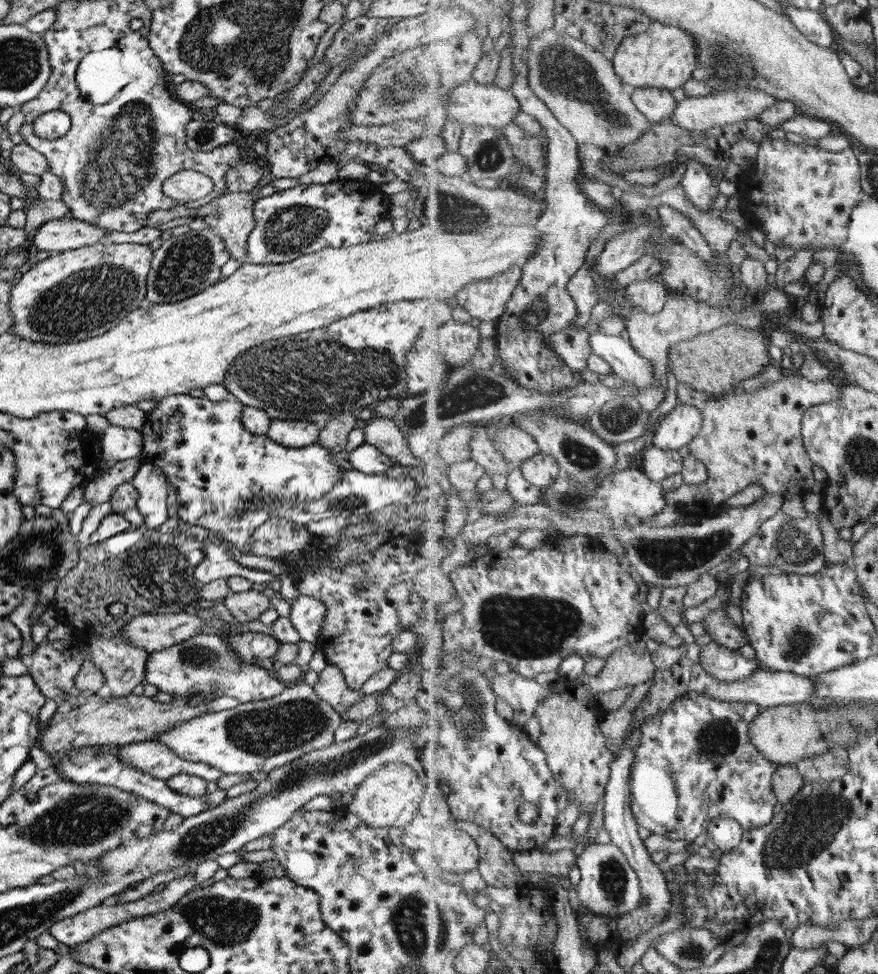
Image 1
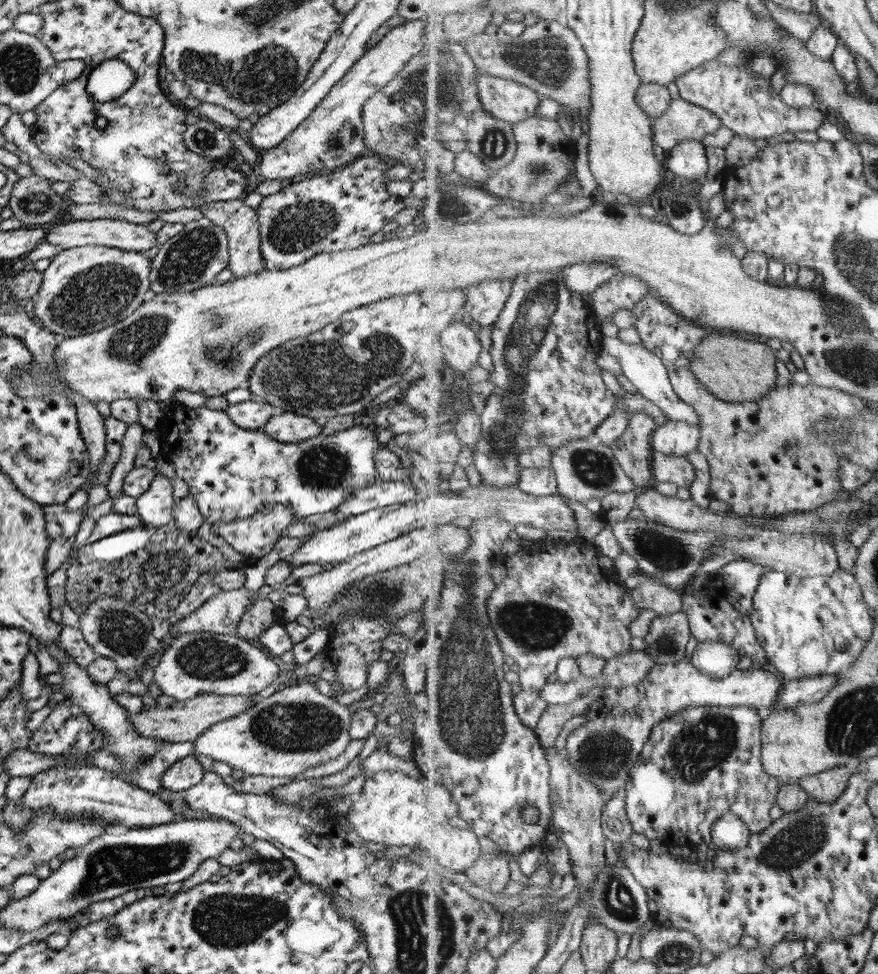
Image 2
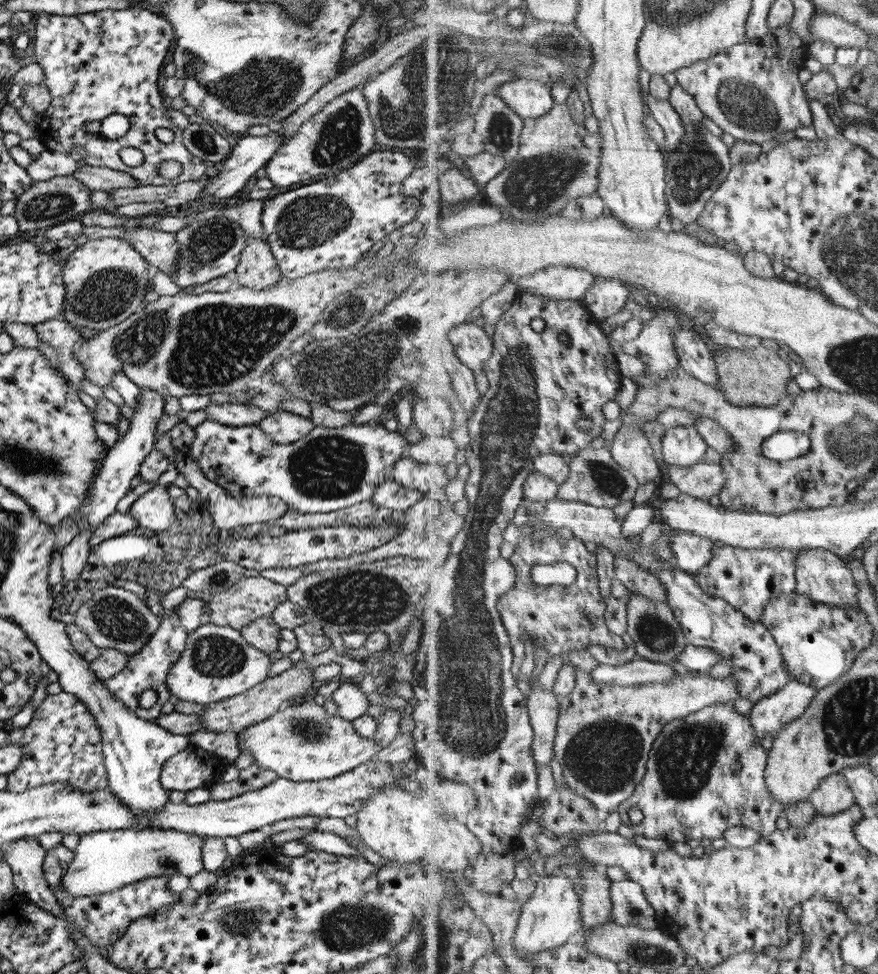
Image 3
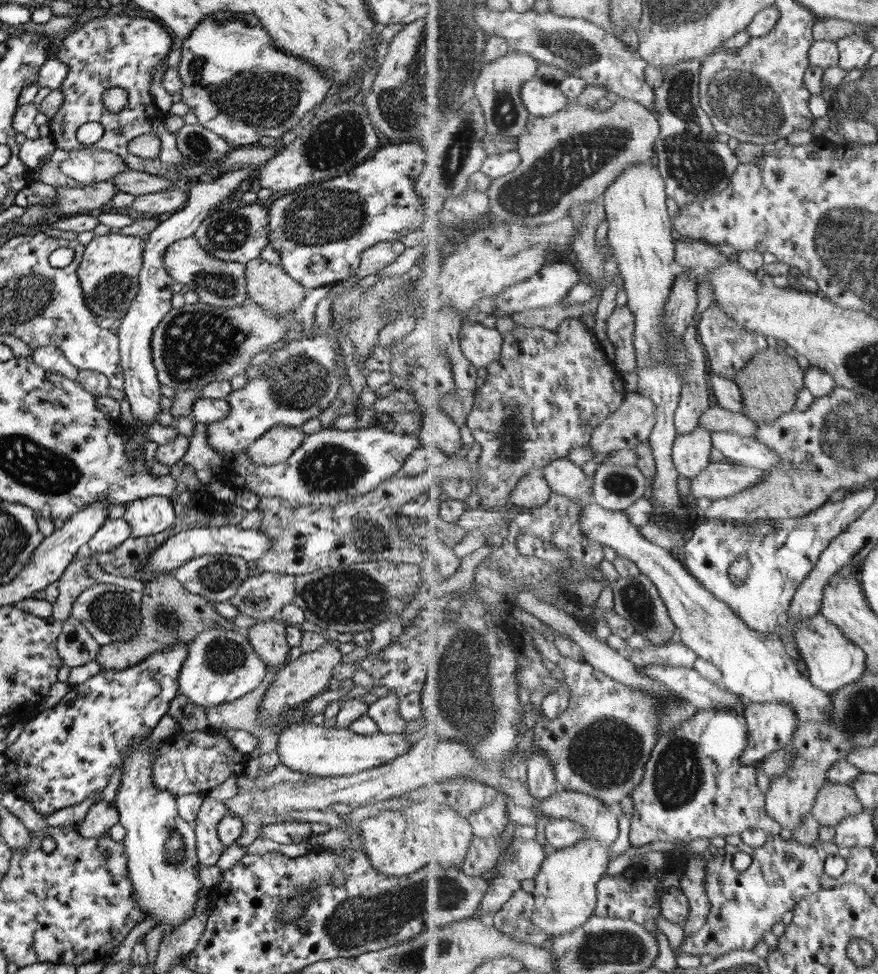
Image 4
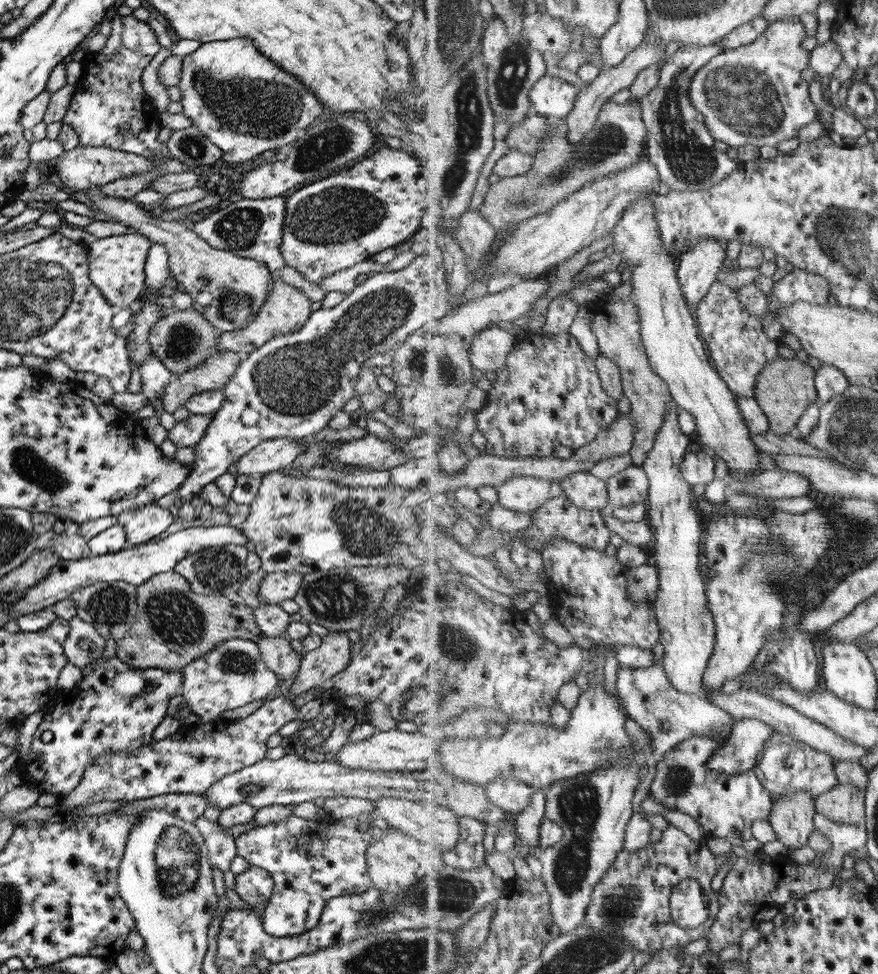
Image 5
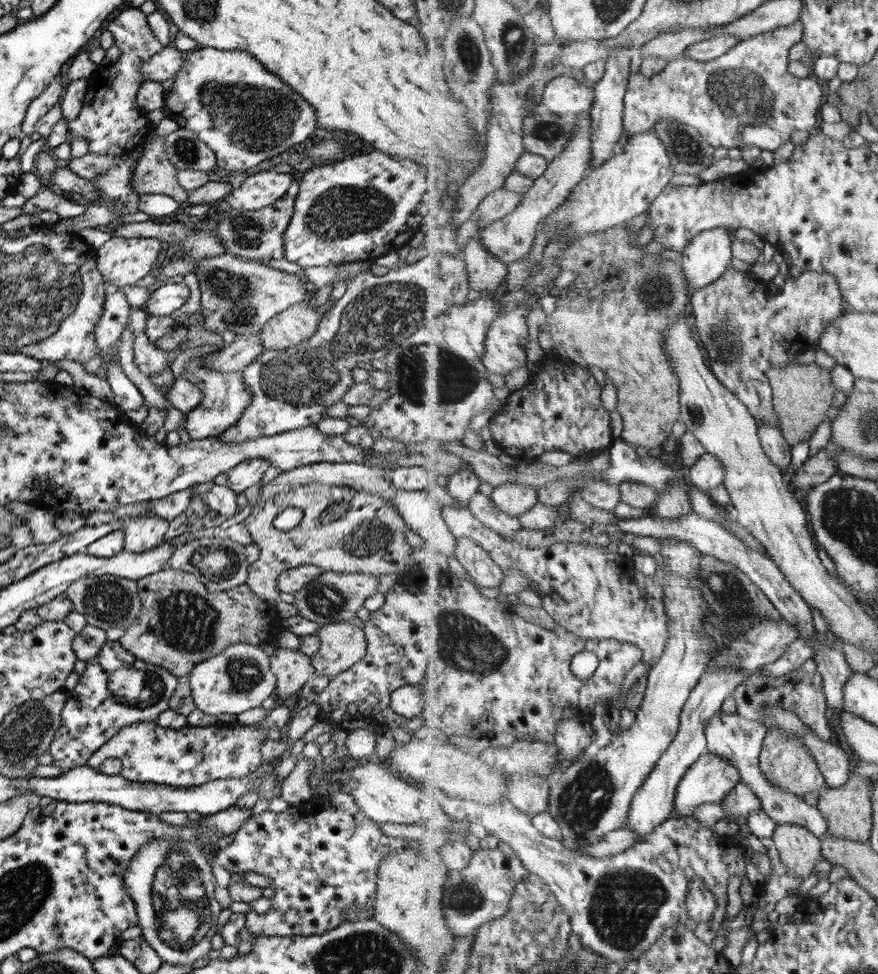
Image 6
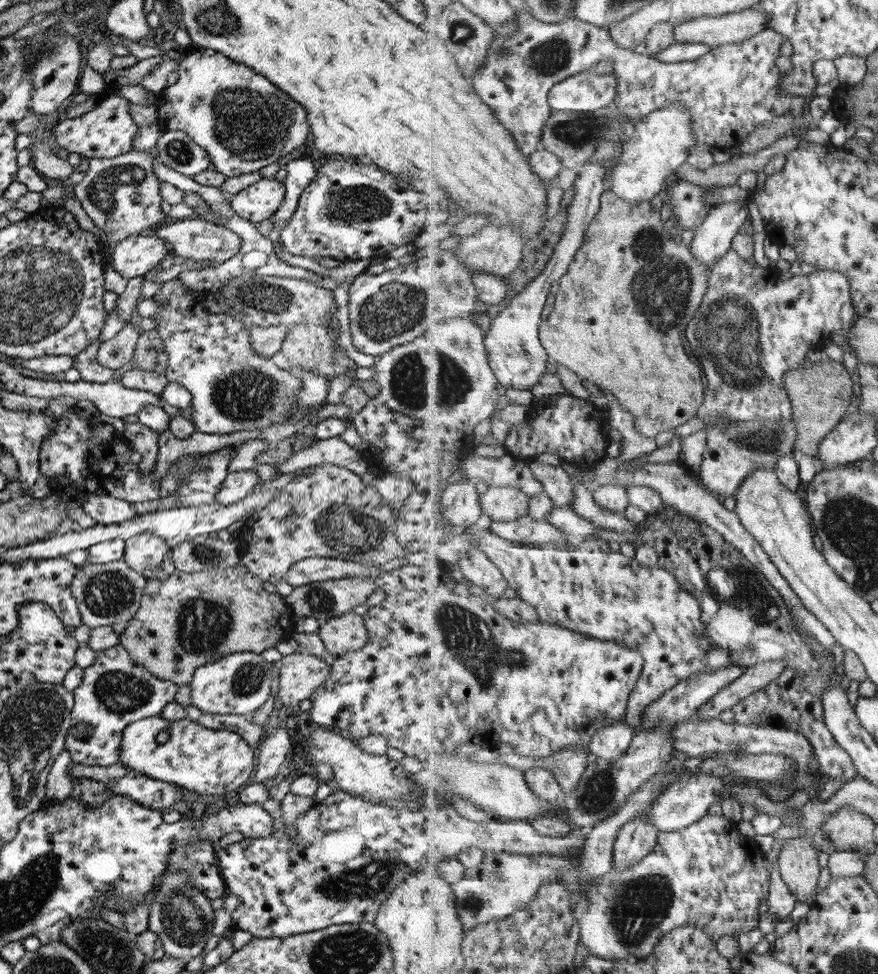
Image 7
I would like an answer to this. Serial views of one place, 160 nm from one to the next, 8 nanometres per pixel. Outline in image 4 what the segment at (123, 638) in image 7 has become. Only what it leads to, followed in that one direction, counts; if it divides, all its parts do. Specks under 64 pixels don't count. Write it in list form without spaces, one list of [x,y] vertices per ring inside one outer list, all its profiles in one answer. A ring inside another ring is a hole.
[[[171,573],[154,576],[152,580],[145,581],[145,588],[140,598],[140,627],[138,631],[125,642],[100,645],[98,655],[94,658],[99,663],[100,670],[123,670],[142,661],[152,652],[162,651],[173,643],[179,641],[189,644],[195,636],[206,628],[220,628],[228,631],[237,631],[243,636],[246,629],[232,627],[227,619],[217,615],[211,607],[212,601],[198,594],[187,592]]]

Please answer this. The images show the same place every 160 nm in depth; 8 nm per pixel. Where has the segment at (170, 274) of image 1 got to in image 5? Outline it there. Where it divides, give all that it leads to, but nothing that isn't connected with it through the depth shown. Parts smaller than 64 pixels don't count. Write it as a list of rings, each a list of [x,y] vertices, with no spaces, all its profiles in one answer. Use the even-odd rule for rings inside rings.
[[[279,195],[263,200],[245,200],[237,197],[225,208],[217,209],[199,222],[190,223],[190,220],[181,218],[175,222],[190,229],[211,248],[227,251],[237,257],[256,260],[265,264],[265,269],[269,272],[277,273],[286,265],[279,251],[285,202],[287,198]]]

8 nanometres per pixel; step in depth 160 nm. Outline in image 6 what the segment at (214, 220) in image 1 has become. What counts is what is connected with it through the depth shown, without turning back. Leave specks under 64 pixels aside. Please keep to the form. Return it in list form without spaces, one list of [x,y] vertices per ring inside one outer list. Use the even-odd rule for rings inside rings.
[[[311,301],[293,303],[263,323],[257,332],[261,347],[265,351],[272,349],[276,352],[299,342],[308,342],[318,320]]]

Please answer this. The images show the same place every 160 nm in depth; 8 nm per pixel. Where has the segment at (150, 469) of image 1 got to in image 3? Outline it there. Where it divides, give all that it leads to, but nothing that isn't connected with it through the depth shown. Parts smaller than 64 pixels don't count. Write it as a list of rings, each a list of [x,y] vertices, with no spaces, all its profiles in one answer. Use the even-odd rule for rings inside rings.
[[[170,466],[159,475],[151,490],[147,490],[131,504],[128,513],[138,524],[138,530],[163,530],[169,524],[175,523],[176,515],[167,495],[167,487],[177,474],[178,470]]]

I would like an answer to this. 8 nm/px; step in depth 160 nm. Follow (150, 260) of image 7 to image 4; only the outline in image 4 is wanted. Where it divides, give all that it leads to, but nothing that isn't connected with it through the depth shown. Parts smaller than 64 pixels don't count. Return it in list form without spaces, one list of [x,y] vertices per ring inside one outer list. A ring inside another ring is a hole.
[[[114,231],[105,234],[105,236],[93,237],[91,242],[84,247],[75,273],[77,274],[77,281],[79,281],[86,307],[99,319],[114,318],[118,322],[127,312],[130,302],[138,292],[138,275],[142,266],[143,250],[143,240],[135,236],[124,236]]]

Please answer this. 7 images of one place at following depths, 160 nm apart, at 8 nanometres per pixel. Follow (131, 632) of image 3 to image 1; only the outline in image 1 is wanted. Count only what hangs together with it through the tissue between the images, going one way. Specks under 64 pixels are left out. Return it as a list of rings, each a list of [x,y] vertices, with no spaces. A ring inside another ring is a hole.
[[[120,629],[115,636],[100,637],[95,635],[92,638],[80,639],[83,650],[88,654],[89,660],[98,668],[105,680],[104,685],[109,688],[112,697],[125,698],[130,692],[141,684],[144,679],[144,664],[149,652],[145,652],[142,648],[137,648],[122,639]]]

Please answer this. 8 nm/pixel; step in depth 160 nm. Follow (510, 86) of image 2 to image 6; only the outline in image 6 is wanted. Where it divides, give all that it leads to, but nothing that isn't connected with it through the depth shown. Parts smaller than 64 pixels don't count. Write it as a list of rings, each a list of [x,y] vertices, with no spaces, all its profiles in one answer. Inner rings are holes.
[[[567,74],[552,78],[542,94],[542,104],[557,114],[577,116],[589,112],[594,104],[595,89]]]

